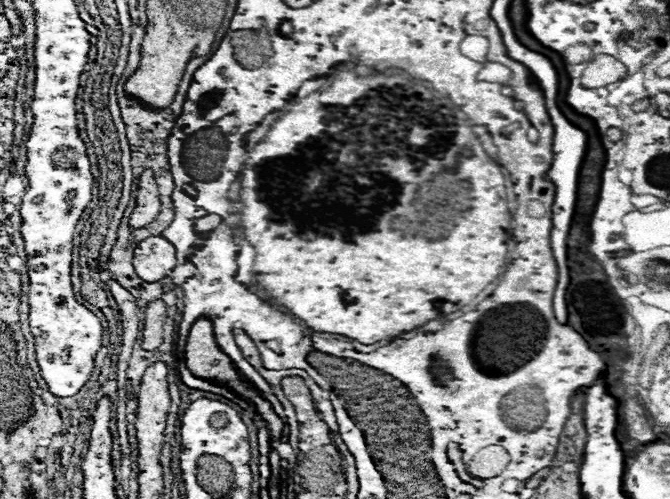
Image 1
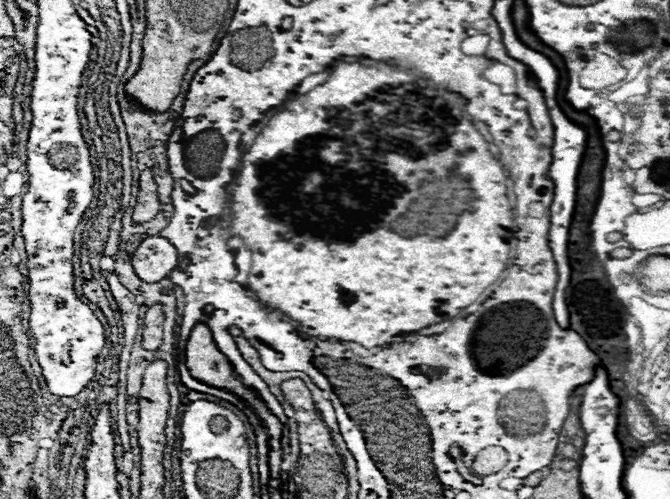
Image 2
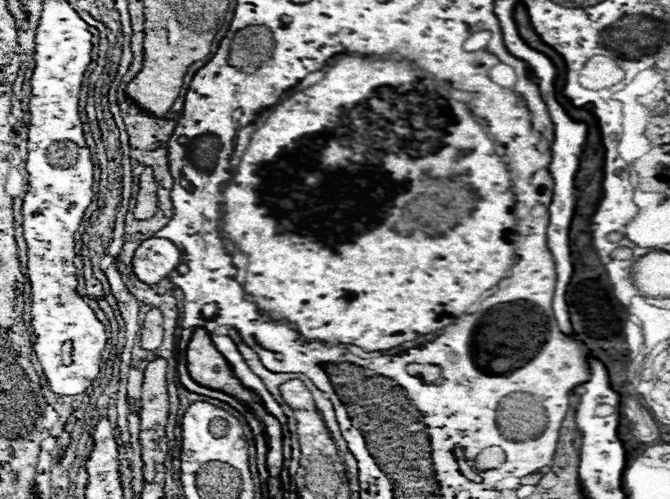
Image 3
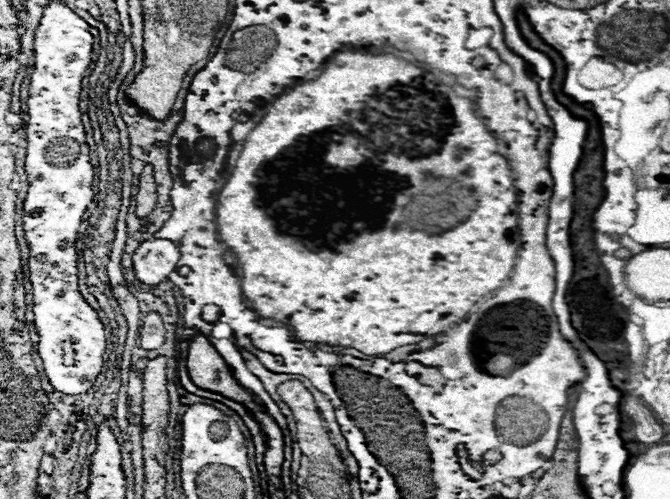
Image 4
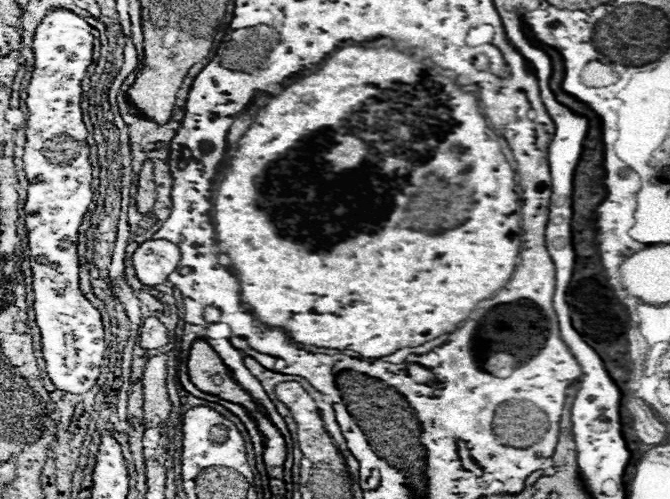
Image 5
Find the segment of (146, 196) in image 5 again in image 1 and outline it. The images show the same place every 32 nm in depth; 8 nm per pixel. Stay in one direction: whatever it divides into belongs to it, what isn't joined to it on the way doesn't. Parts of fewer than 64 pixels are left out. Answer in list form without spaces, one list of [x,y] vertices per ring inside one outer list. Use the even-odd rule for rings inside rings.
[[[144,170],[140,174],[138,194],[136,194],[136,206],[130,218],[132,228],[142,228],[144,224],[150,224],[160,212],[160,198],[158,198],[158,186],[154,182],[152,170]]]

